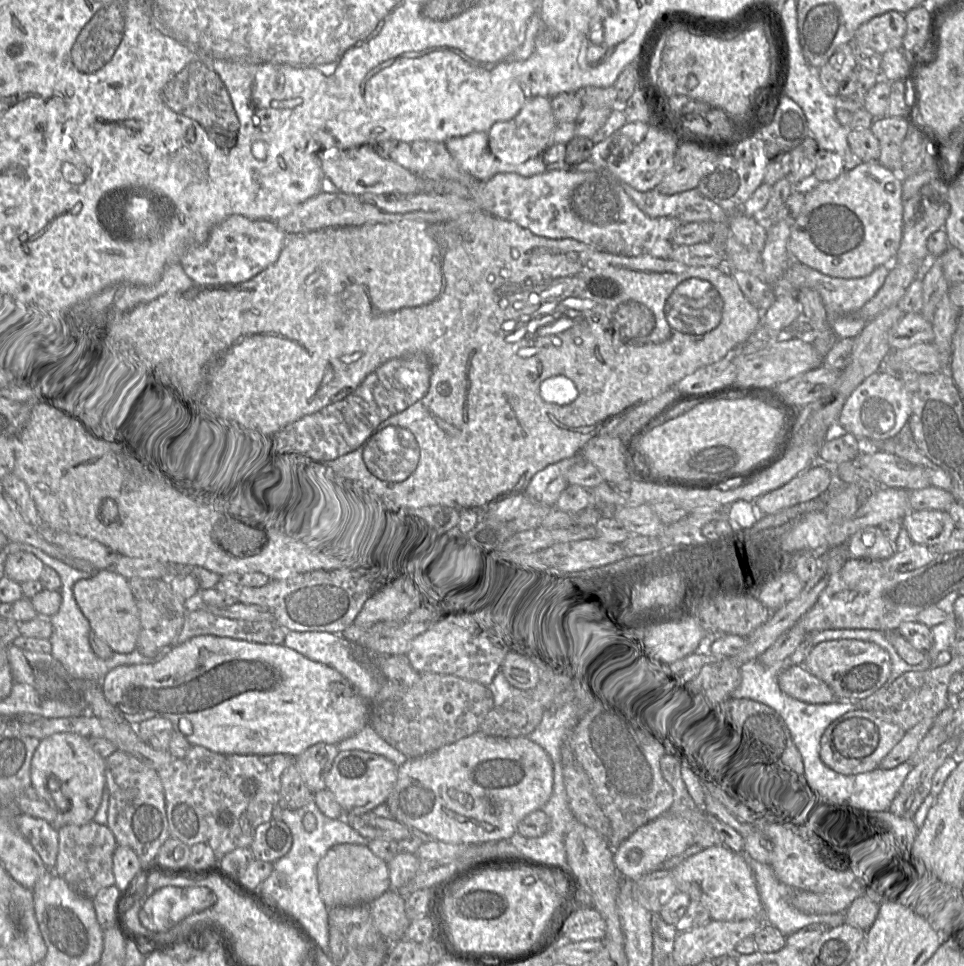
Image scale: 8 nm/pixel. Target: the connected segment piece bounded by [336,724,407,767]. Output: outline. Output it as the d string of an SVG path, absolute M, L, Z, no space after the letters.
M367 724L355 735L342 740L336 746L339 751L362 750L381 755L393 762L397 767L407 760L403 753L381 738L370 724Z

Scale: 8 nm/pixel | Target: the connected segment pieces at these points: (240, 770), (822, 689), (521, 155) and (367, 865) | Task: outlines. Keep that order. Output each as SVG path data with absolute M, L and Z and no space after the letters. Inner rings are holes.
M193 745L185 757L174 758L169 765L158 770L164 789L170 836L188 846L208 844L217 860L236 848L250 847L256 828L272 819L273 808L279 802L281 775L294 761L294 757L286 754L224 755Z
M791 665L783 670L778 685L782 692L805 703L829 704L838 700L833 690L803 665Z
M537 96L528 100L519 113L507 121L494 123L488 134L488 145L492 154L500 161L508 164L521 164L527 160L541 156L550 146L550 137L556 126L551 98Z
M339 844L330 848L317 864L320 897L328 908L369 903L391 889L388 864L373 854L368 846Z

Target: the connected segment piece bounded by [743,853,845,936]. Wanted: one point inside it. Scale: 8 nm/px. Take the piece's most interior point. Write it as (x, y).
(777, 911)

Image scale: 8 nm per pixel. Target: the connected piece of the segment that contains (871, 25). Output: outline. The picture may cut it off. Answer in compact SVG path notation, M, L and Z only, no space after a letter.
M888 11L863 23L857 29L854 39L858 44L884 54L888 50L902 49L906 29L904 14Z

